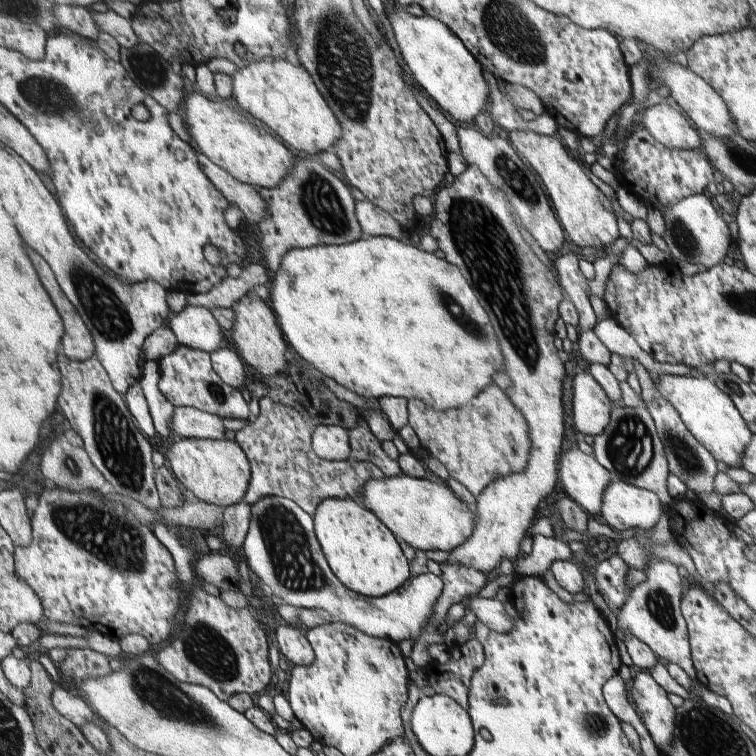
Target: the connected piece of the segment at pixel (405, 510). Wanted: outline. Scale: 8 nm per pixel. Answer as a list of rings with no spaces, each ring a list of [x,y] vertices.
[[[408,475],[371,479],[365,485],[364,506],[374,512],[397,536],[418,550],[453,551],[475,530],[476,504],[466,504],[448,484]]]

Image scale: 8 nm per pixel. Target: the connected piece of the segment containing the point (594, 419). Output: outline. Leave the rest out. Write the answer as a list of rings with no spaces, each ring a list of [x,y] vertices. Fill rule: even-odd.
[[[590,372],[577,374],[573,383],[576,430],[593,437],[602,434],[610,422],[611,410],[615,404]]]

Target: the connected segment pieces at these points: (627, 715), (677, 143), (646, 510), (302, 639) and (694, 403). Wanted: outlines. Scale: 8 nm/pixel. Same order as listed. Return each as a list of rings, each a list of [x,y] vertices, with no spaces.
[[[616,673],[611,679],[608,679],[608,682],[604,683],[602,693],[606,704],[619,721],[634,726],[634,730],[640,730],[640,728],[644,728],[644,723],[628,700],[628,690],[626,690],[624,682],[620,675]]]
[[[667,102],[648,108],[641,122],[644,128],[666,148],[685,151],[702,149],[703,140],[699,131],[692,128],[684,114]]]
[[[611,482],[604,491],[602,497],[601,515],[608,522],[607,527],[614,530],[622,530],[628,534],[634,528],[651,529],[664,514],[668,514],[669,510],[663,509],[663,502],[658,498],[655,492],[628,484],[627,482]]]
[[[279,626],[276,630],[276,640],[282,656],[291,665],[310,666],[315,662],[313,645],[309,643],[308,635],[301,626]]]
[[[693,373],[690,376],[662,375],[654,381],[659,393],[668,399],[680,413],[686,428],[692,432],[696,440],[714,456],[718,462],[725,462],[727,466],[741,466],[745,448],[752,440],[753,434],[748,429],[747,422],[738,412],[730,396],[722,392],[721,388],[711,378]]]

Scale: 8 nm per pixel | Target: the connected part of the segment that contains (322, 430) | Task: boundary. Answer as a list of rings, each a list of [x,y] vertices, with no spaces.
[[[318,425],[314,431],[313,448],[327,461],[345,461],[351,456],[350,437],[345,428],[338,425]]]

